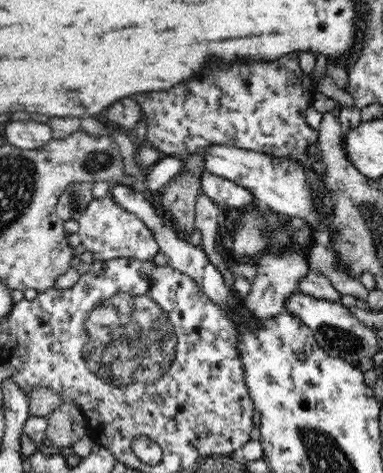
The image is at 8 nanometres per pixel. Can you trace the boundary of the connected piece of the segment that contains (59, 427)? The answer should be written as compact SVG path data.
M65 402L48 416L46 443L60 449L71 446L88 435L87 421L78 405Z

